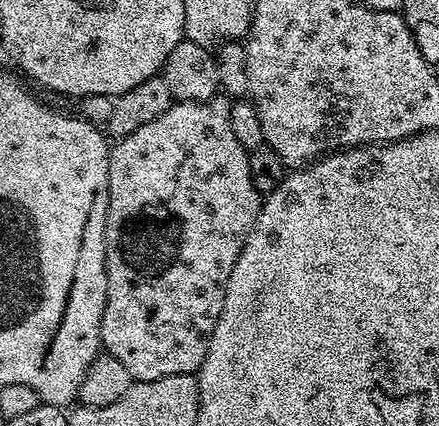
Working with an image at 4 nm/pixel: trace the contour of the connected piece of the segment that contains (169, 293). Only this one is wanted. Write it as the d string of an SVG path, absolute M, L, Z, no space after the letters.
M216 96L207 102L172 101L171 107L161 112L161 116L149 120L149 124L141 124L141 128L129 132L129 136L118 139L110 147L107 227L103 229L107 257L107 299L99 341L106 353L121 360L121 365L136 382L148 382L178 374L195 374L203 365L211 333L225 304L229 272L233 272L233 264L237 264L237 256L241 256L241 248L245 248L245 240L259 215L261 196L257 188L253 188L253 180L249 176L249 152L237 141L237 136L233 136L233 124L229 124L230 115L231 102L222 96Z

